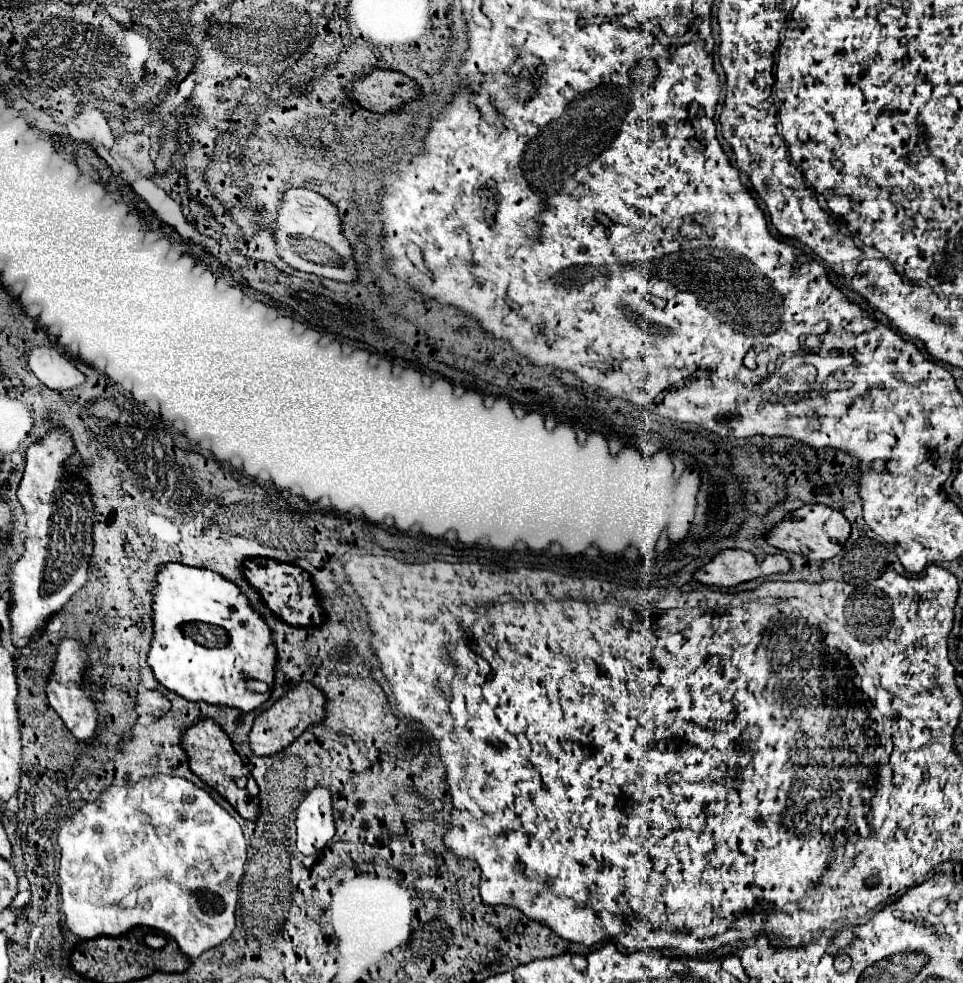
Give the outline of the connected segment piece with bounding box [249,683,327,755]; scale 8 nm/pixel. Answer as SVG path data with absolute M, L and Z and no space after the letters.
M299 683L295 685L287 695L283 695L277 703L271 705L271 709L263 711L251 729L251 751L255 755L275 755L279 751L283 751L285 747L289 747L303 731L307 731L313 725L323 723L325 713L323 713L323 705L325 705L325 697L323 691L317 691L315 685L311 683Z

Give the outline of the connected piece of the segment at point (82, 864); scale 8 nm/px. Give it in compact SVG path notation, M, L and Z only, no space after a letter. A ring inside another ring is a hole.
M159 773L159 775L153 775L153 777L147 777L147 779L139 781L133 787L109 787L107 791L103 791L99 795L97 801L85 803L79 811L73 813L73 817L59 829L57 843L61 847L61 859L59 859L61 909L63 909L63 915L65 915L65 925L69 927L69 931L73 931L81 939L95 939L99 935L119 937L119 935L131 931L133 927L149 927L149 929L157 929L157 931L163 931L163 933L171 935L179 943L181 951L187 957L195 959L203 951L223 943L235 929L235 909L237 909L237 899L239 899L239 881L243 877L243 865L245 865L245 859L247 859L243 831L241 831L241 825L223 807L219 807L207 791L203 791L201 787L193 785L187 779Z

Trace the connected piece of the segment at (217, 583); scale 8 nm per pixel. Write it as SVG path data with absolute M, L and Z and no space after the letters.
M169 563L159 567L157 585L153 589L155 637L149 651L149 665L163 687L195 703L205 701L209 705L225 705L245 713L257 709L269 699L271 691L253 693L245 683L255 679L267 683L269 689L273 689L277 651L271 639L271 629L267 627L265 619L249 605L249 599L235 583L223 579L223 575L209 569Z

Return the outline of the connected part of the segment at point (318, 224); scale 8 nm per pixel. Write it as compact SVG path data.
M289 189L281 197L275 239L283 261L299 271L345 283L357 281L359 277L357 263L353 259L353 247L343 235L337 207L311 189Z

